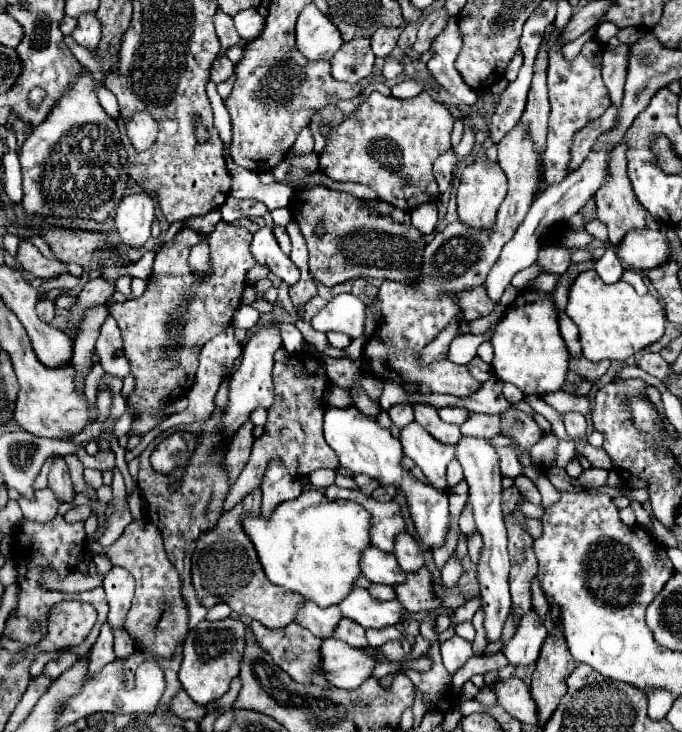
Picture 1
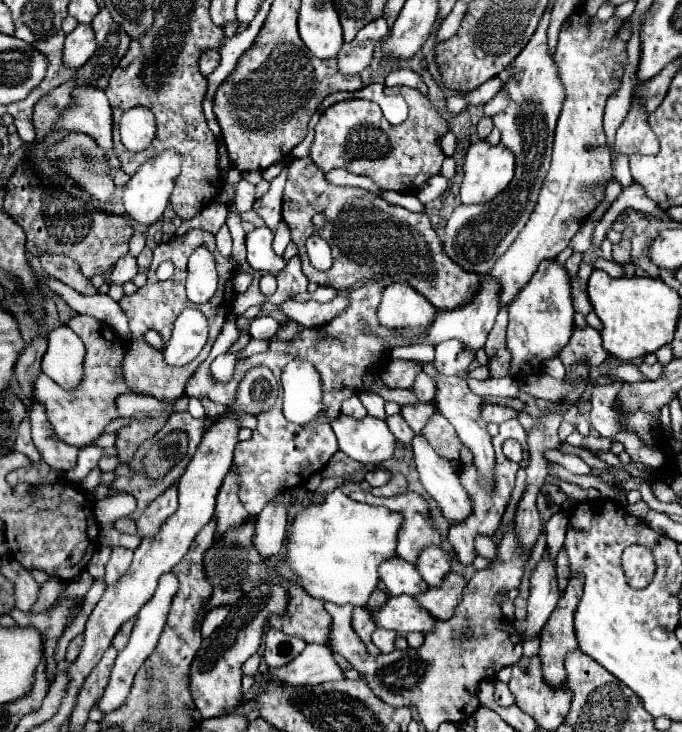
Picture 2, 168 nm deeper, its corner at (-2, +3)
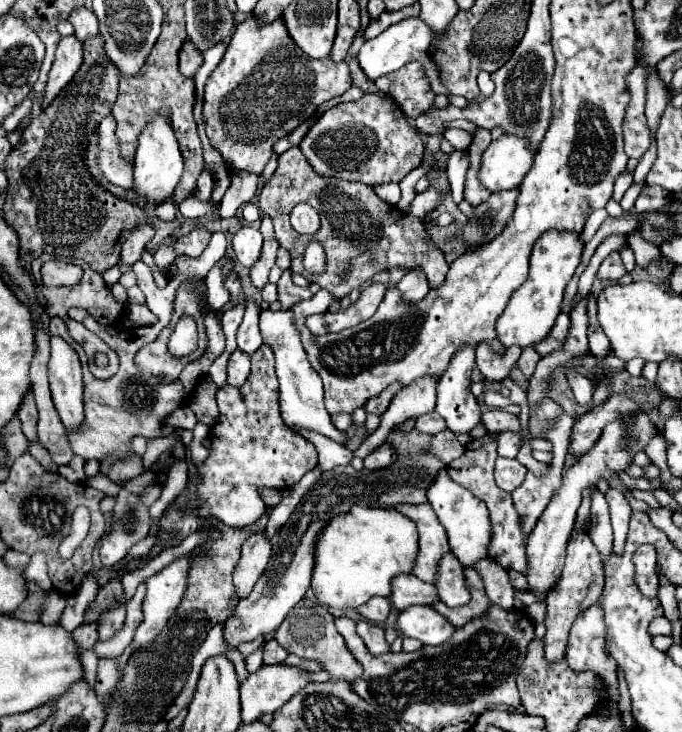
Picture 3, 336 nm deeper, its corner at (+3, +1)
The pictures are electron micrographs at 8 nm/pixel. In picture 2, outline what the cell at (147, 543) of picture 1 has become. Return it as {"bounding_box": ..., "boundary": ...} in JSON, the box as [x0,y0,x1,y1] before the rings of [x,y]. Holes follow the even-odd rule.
{"bounding_box":[137,487,177,537],"boundary":[[[169,487],[163,495],[159,495],[137,519],[137,537],[147,537],[159,533],[159,527],[177,511],[177,487]]]}

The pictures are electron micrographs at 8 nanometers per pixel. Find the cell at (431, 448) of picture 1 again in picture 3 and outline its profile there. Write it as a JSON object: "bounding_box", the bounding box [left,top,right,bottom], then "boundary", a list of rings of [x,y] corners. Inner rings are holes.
{"bounding_box":[428,471,492,567],"boundary":[[[446,471],[440,473],[434,483],[428,489],[428,501],[432,505],[432,509],[436,511],[438,519],[442,521],[448,539],[450,539],[450,549],[452,553],[458,557],[458,561],[464,567],[472,567],[478,561],[488,557],[488,545],[490,545],[490,537],[492,537],[492,525],[490,525],[490,515],[486,509],[484,501],[478,501],[470,491],[466,491],[464,487],[456,485]]]}

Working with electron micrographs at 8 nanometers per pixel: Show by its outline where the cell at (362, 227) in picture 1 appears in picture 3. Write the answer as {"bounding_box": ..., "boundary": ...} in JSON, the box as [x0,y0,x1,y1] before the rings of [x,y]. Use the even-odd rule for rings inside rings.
{"bounding_box":[260,147,448,297],"boundary":[[[300,147],[288,149],[278,157],[278,169],[260,191],[260,211],[272,219],[280,247],[288,249],[292,257],[292,273],[318,283],[336,297],[346,297],[352,289],[364,285],[376,273],[386,269],[416,269],[420,265],[428,277],[430,287],[438,287],[446,279],[448,263],[444,261],[444,255],[430,243],[430,237],[418,217],[400,213],[398,207],[384,203],[370,185],[318,175],[302,155]],[[298,203],[310,203],[314,209],[318,209],[320,215],[328,215],[322,217],[320,233],[310,237],[292,229],[290,211]],[[312,241],[324,245],[326,253],[326,269],[318,275],[308,273],[302,265],[304,251]],[[348,263],[352,263],[350,279],[342,281],[340,273]]]}

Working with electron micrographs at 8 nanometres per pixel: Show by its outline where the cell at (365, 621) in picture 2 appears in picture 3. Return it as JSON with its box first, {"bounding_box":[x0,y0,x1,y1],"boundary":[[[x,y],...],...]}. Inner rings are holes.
{"bounding_box":[356,619,390,655],"boundary":[[[360,619],[356,623],[358,627],[358,635],[362,637],[362,641],[366,643],[368,651],[372,655],[382,655],[382,653],[388,653],[390,651],[390,643],[384,641],[384,629],[374,625],[374,623],[366,623],[364,619]]]}

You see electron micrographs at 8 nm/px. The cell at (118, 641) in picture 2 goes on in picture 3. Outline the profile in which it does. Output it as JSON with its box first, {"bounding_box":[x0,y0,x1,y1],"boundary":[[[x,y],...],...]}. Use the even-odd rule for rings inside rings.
{"bounding_box":[98,605,126,641],"boundary":[[[114,605],[106,611],[100,613],[98,617],[98,633],[100,633],[100,641],[110,639],[114,633],[118,633],[124,625],[124,617],[126,617],[126,609],[124,605]]]}

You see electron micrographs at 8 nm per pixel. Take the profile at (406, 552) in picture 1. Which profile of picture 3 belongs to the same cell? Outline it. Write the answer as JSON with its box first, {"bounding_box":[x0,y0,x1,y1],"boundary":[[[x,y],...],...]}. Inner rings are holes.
{"bounding_box":[438,553,470,607],"boundary":[[[446,553],[438,569],[438,595],[448,607],[460,607],[470,601],[470,589],[466,585],[464,567],[452,553]]]}

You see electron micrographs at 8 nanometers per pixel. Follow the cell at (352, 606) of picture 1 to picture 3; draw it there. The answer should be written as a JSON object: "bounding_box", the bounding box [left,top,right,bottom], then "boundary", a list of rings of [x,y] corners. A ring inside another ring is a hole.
{"bounding_box":[398,605,458,645],"boundary":[[[420,605],[402,611],[398,617],[398,627],[404,637],[414,637],[424,645],[442,645],[452,637],[454,629],[458,629],[456,625],[450,625],[450,621],[446,621],[436,609]]]}

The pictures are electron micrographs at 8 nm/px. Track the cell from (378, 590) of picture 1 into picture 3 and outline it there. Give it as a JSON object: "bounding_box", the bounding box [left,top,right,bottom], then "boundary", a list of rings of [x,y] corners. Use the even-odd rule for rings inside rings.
{"bounding_box":[356,597,390,623],"boundary":[[[372,597],[366,605],[360,605],[356,613],[370,623],[384,623],[390,613],[390,601],[386,597]]]}

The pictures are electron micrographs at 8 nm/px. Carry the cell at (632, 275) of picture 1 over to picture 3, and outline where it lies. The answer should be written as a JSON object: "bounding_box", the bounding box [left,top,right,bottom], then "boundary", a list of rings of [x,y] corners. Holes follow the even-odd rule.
{"bounding_box":[620,181,644,211],"boundary":[[[642,181],[642,183],[634,183],[634,185],[624,193],[624,197],[622,197],[622,201],[620,201],[620,205],[622,205],[624,211],[630,209],[630,207],[634,207],[634,201],[636,201],[636,197],[640,195],[642,189],[644,189],[644,181]]]}

